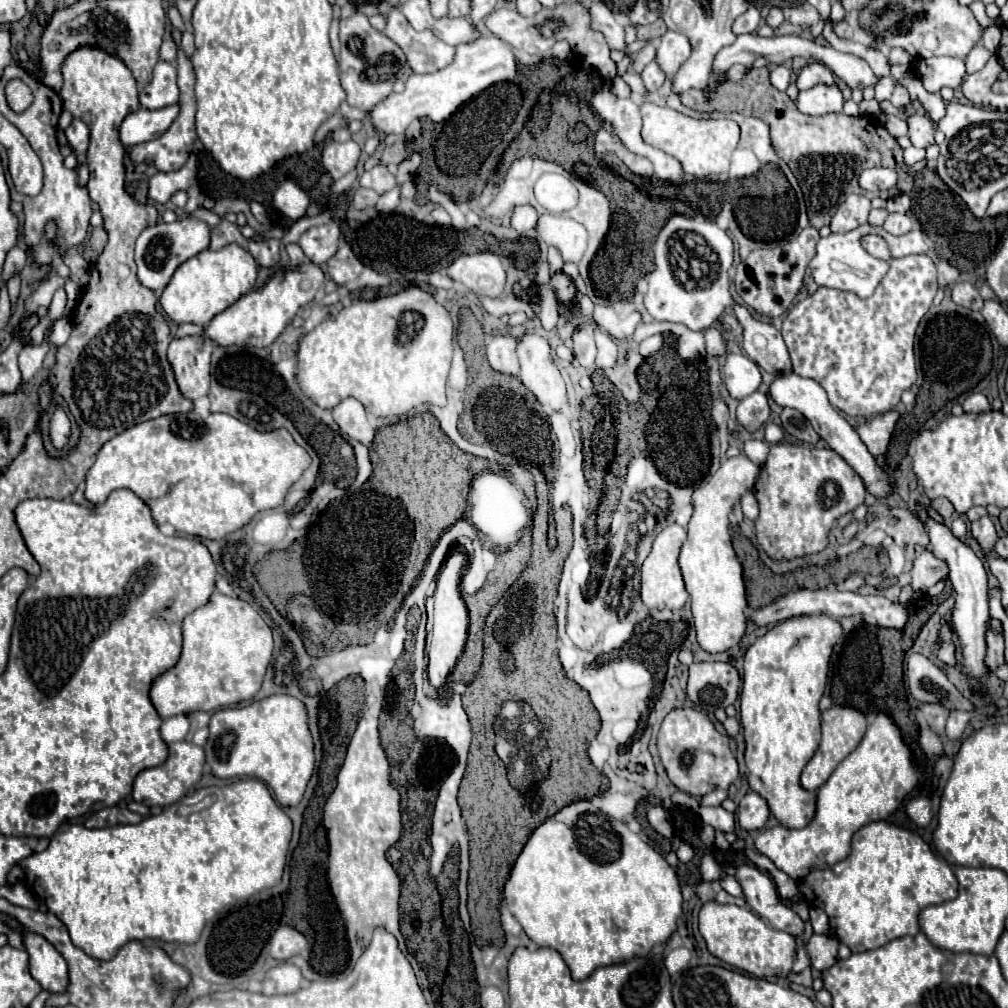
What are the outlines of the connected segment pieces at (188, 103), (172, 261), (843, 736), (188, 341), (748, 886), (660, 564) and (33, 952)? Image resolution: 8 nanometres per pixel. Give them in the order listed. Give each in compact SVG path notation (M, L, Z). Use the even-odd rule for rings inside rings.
M172 28L172 40L174 40L176 46L178 46L176 68L178 68L178 88L180 88L180 100L178 100L178 104L180 104L180 114L178 114L178 118L172 122L172 126L170 126L160 138L152 140L152 142L146 142L146 144L138 144L138 146L134 146L134 148L128 150L128 156L130 156L130 160L132 160L134 164L140 164L140 162L144 162L144 160L150 160L150 162L158 168L158 172L174 172L174 170L180 170L180 168L186 164L186 160L188 160L188 156L190 156L190 152L192 152L192 144L194 144L194 140L196 140L196 132L194 132L194 114L196 114L194 68L192 68L190 58L188 58L188 56L184 54L184 50L182 50L180 38L182 38L182 32L176 30L176 28Z
M196 218L176 220L172 224L158 222L146 228L136 240L136 266L140 282L150 290L164 290L170 282L174 270L188 258L200 254L210 246L210 226Z
M832 706L830 710L822 712L822 744L818 748L818 752L810 758L810 762L806 764L806 768L802 770L800 776L800 786L808 792L816 792L828 778L830 774L836 770L836 766L850 754L856 750L856 746L860 744L860 740L864 738L866 732L866 718L862 712L854 710L854 708L846 708L846 706Z
M188 336L170 342L168 362L184 398L196 400L208 394L212 350L214 344L204 336Z
M742 864L736 868L734 878L740 882L740 886L746 894L748 906L760 918L764 918L776 930L784 930L792 936L802 936L804 922L792 908L788 908L780 902L776 886L768 874L760 872L756 866Z
M668 524L656 536L652 552L648 554L648 558L642 564L642 590L640 590L640 596L642 596L642 602L648 608L678 610L678 608L682 608L686 604L688 592L684 588L684 580L682 580L680 566L678 566L678 552L680 552L684 540L686 540L686 530L682 526L678 526L678 524Z
M32 932L30 936L24 936L24 944L30 956L32 978L42 990L62 994L68 986L68 966L66 960L62 960L62 954L48 940L42 940L42 936L34 936Z

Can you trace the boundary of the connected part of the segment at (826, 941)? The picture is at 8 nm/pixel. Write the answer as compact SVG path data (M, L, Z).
M814 934L806 944L812 966L820 972L828 970L838 960L838 944L834 934Z

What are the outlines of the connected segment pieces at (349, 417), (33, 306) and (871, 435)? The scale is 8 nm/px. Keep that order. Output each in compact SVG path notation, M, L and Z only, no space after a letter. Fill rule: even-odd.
M346 398L338 408L332 410L332 416L336 424L340 426L340 432L364 446L370 446L374 440L374 428L368 422L368 414L362 408L362 404L354 398Z
M54 276L48 282L42 282L26 300L24 300L24 310L26 316L38 316L44 318L48 314L48 306L52 302L52 294L56 288L60 288L64 284L62 278Z
M892 410L892 412L886 412L886 414L874 416L874 418L856 426L856 432L858 432L860 440L866 444L868 452L872 456L880 456L880 454L886 452L892 430L894 430L898 418L900 418L900 414L896 410Z

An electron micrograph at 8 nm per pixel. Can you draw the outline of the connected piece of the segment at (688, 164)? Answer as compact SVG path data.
M642 104L642 140L654 148L668 152L670 156L678 158L684 166L686 174L697 178L715 177L719 182L726 182L730 170L730 156L738 144L740 128L734 120L712 120L712 118L690 118L672 108L656 106L656 104Z

